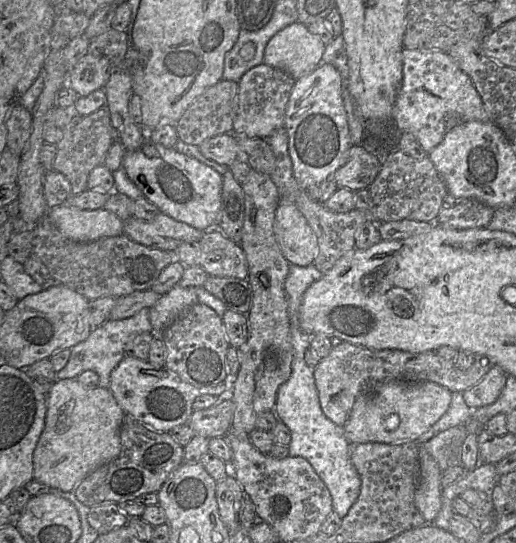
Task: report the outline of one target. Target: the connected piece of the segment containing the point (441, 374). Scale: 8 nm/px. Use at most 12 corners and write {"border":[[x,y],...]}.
{"border":[[342,341],[314,368],[325,416],[347,422],[382,384],[431,381],[451,392],[494,366],[466,370],[436,351],[369,349]]}

